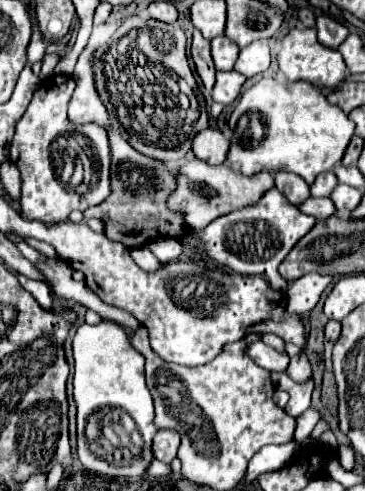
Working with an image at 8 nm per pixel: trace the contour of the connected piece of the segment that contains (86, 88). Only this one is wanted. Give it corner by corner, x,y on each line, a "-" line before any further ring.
85,48
75,64
73,78
77,82
77,88
69,102
69,120
75,124
95,122
95,124
107,124
107,108
101,102
95,78
93,78
93,48

